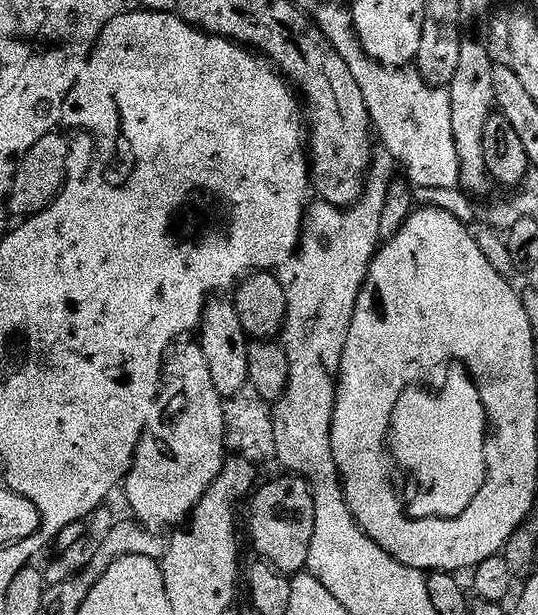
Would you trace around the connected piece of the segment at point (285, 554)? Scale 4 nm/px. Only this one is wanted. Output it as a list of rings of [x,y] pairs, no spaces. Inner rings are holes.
[[[283,473],[280,479],[271,479],[262,487],[263,484],[250,500],[251,543],[262,562],[272,563],[284,575],[294,577],[306,568],[309,545],[313,545],[315,510],[311,486],[294,473]]]

